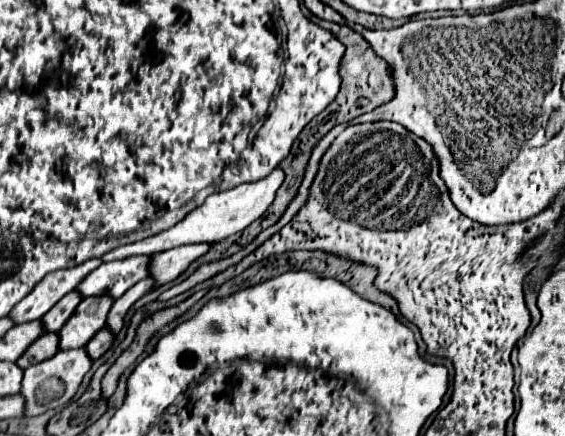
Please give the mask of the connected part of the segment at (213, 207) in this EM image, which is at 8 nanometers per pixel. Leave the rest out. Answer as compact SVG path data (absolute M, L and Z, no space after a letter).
M276 167L266 179L260 179L256 183L244 183L238 185L234 189L228 191L220 191L220 193L212 193L210 197L206 197L206 201L196 207L194 211L190 211L182 221L178 221L174 227L146 237L142 241L136 243L128 243L122 247L116 247L114 251L106 253L102 257L102 261L114 261L114 259L126 259L132 255L154 255L158 251L168 251L172 247L180 247L180 245L188 245L188 243L218 243L242 229L246 229L252 221L256 221L258 217L262 217L266 213L266 209L272 205L276 191L280 189L280 185L284 183L284 169Z

